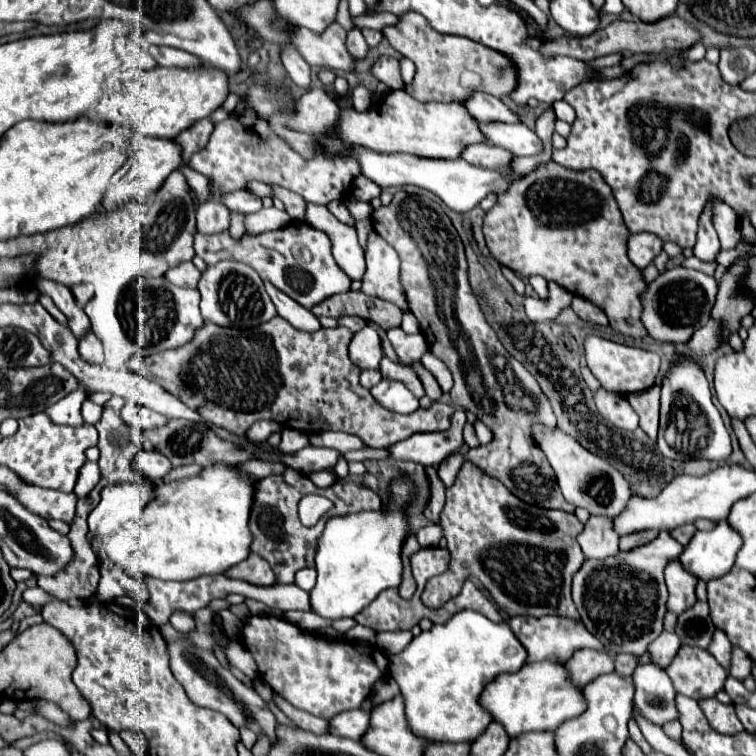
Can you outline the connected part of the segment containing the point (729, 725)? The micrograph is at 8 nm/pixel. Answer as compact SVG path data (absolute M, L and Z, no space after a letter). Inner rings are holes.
M704 699L700 701L700 707L710 723L710 727L722 735L736 735L744 731L742 723L736 717L734 705L724 705L718 699Z

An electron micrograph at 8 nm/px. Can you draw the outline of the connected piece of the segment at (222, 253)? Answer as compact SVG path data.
M292 221L278 231L268 231L254 237L244 235L240 241L234 241L228 231L218 235L196 233L194 249L196 255L200 255L208 265L214 265L222 259L236 259L254 267L262 279L268 279L274 287L290 295L306 309L314 307L318 301L324 301L326 297L350 291L352 283L352 279L346 277L346 273L342 273L342 269L334 261L330 253L330 239L326 237L326 233L298 221Z

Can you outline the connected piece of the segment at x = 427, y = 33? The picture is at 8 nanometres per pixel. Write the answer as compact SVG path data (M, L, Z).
M410 11L400 15L398 23L394 27L384 27L382 33L396 51L416 63L414 81L406 87L406 91L422 103L460 103L470 95L470 91L484 91L500 99L516 87L516 69L510 59L494 53L494 49L486 49L472 39L434 31L420 13Z

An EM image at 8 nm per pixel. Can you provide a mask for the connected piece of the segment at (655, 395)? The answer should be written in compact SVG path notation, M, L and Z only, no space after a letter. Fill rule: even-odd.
M654 385L642 393L628 395L628 403L640 417L640 427L650 439L658 433L658 409L660 409L660 387Z

